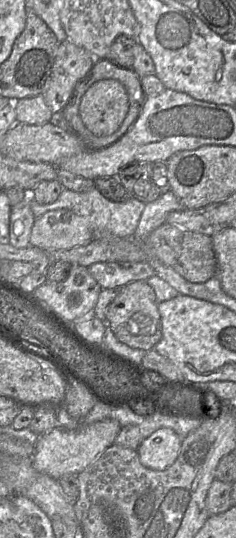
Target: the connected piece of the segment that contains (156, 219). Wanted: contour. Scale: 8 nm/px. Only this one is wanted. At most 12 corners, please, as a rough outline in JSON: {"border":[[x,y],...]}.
{"border":[[172,191],[146,204],[134,237],[146,237],[183,209]]}

